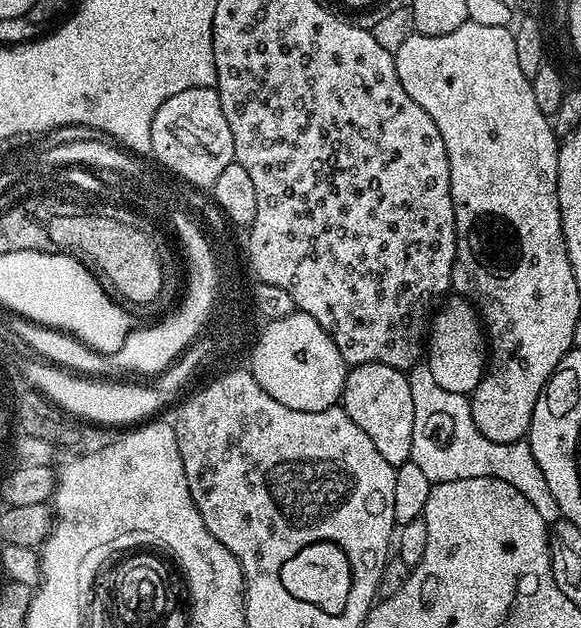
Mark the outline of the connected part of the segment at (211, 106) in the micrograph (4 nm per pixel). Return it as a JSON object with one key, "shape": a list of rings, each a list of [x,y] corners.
{"shape":[[[194,87],[170,95],[154,115],[150,139],[154,140],[156,153],[163,161],[200,184],[222,175],[223,169],[234,161],[230,123],[226,123],[226,115],[222,115],[222,103],[215,88]]]}

